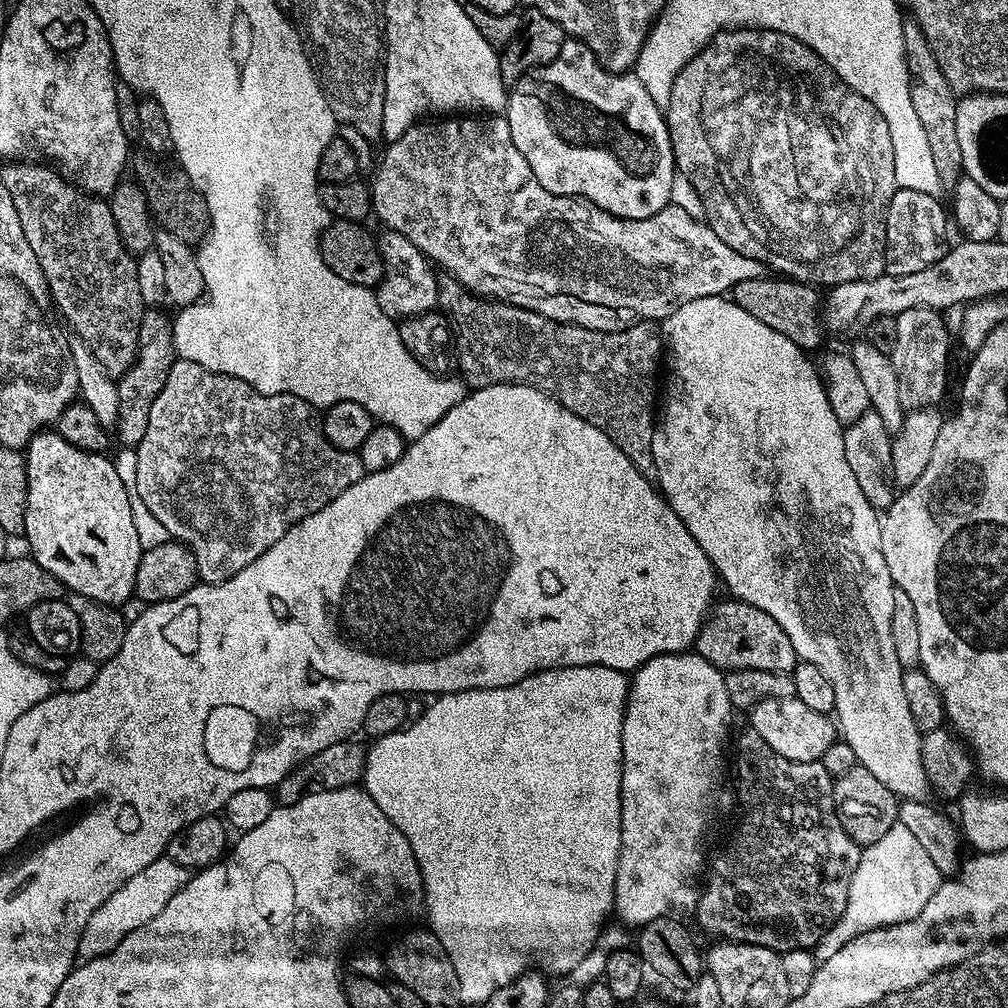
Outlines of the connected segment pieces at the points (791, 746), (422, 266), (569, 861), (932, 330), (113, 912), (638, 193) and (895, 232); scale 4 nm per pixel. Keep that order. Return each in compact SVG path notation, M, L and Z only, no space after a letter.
M795 698L767 700L758 702L750 710L752 716L751 731L765 740L782 758L790 758L798 762L819 760L822 754L838 739L838 728L831 715L810 710L806 702Z
M387 230L381 233L378 245L384 263L384 276L374 291L378 306L382 306L382 314L399 322L433 311L440 302L440 281L432 261L422 254L422 250L418 250L418 246L414 246L414 242L410 242L408 236Z
M591 664L590 666L570 666L569 668L546 668L535 672L532 676L522 678L516 684L502 686L501 688L471 688L465 692L446 692L435 697L436 700L420 717L413 719L403 730L394 734L373 739L371 741L372 749L367 749L364 757L364 774L362 777L362 787L365 792L378 802L378 810L406 834L406 842L414 850L414 858L420 867L422 882L424 883L424 908L428 912L430 931L439 938L450 962L454 962L454 974L458 974L458 983L462 985L462 994L468 999L469 1005L480 1006L485 1000L500 988L506 987L511 980L517 980L519 976L524 975L532 956L537 956L546 967L552 972L572 972L588 956L588 951L596 944L596 939L600 936L600 927L604 924L608 912L613 911L616 902L616 871L620 861L620 787L622 786L622 722L624 721L624 710L628 707L628 690L630 680L627 675L613 668Z
M914 306L914 310L902 310L902 314L895 317L898 334L890 355L894 375L898 378L898 399L908 412L939 405L948 388L948 350L952 342L954 346L954 340L952 336L948 337L944 316L941 309Z
M167 858L150 862L146 870L134 874L134 878L126 882L126 886L118 886L118 890L114 890L114 894L110 894L110 898L106 898L106 902L102 902L102 906L98 906L94 914L90 914L86 930L82 930L78 942L77 961L83 962L104 956L110 950L114 950L114 946L118 946L118 942L122 942L126 934L138 930L138 926L146 926L150 918L158 918L158 914L162 914L163 908L166 907L166 902L170 902L170 898L174 898L174 894L178 894L178 890L186 886L189 878L189 869L182 867L178 862Z
M565 39L562 50L558 50L558 58L554 58L549 64L543 64L541 68L531 68L523 78L511 89L506 105L506 119L510 126L510 138L514 138L514 146L522 150L522 158L530 162L530 170L534 170L534 178L550 190L550 194L559 196L575 196L588 200L594 206L606 210L623 220L641 220L658 214L658 210L667 208L670 203L670 186L676 177L676 159L670 146L670 134L668 124L664 121L664 112L646 94L646 86L635 74L621 74L610 72L593 52L586 47L581 40Z
M897 187L894 198L890 198L890 206L886 210L886 250L884 251L884 275L901 276L902 274L914 274L917 270L926 270L926 266L934 266L938 258L942 258L950 247L948 240L948 224L950 228L950 216L940 205L941 201L935 196L922 194L920 190L906 190Z

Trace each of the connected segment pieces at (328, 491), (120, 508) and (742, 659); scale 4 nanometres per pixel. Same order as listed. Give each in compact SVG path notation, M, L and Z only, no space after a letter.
M178 358L170 366L170 370L166 374L166 386L162 386L158 398L154 398L154 402L150 406L146 434L142 434L142 442L135 445L138 462L138 496L142 498L150 513L162 522L169 537L184 544L192 551L192 556L196 560L196 575L203 583L221 584L234 578L234 574L238 574L238 570L250 566L250 562L254 562L262 554L266 554L266 550L270 550L270 546L274 546L274 542L278 542L278 538L287 534L295 524L302 522L310 514L322 510L322 506L334 502L334 498L338 498L338 494L350 490L350 486L354 486L354 482L358 482L366 475L359 452L343 452L335 448L322 430L320 417L321 413L315 404L306 402L289 392L264 396L238 378L227 376L221 372L211 372L206 370L206 366L189 360Z
M41 430L32 437L26 449L26 514L23 539L28 539L27 551L33 560L60 579L69 593L77 592L88 602L109 606L124 606L133 599L136 590L138 562L142 551L137 527L131 518L130 499L114 463L107 455L87 452L70 446L55 430Z
M727 598L711 609L710 615L700 627L696 636L695 651L706 658L715 668L721 670L774 670L791 673L798 663L798 657L790 637L766 610L750 606L744 600Z

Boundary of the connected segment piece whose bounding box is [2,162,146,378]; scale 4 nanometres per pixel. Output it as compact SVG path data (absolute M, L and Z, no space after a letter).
M8 162L3 166L2 178L6 182L6 190L10 190L14 210L18 210L22 234L26 234L30 250L34 250L34 258L38 258L38 266L42 266L51 303L68 319L67 327L72 327L71 331L82 338L105 370L114 378L123 376L136 360L136 347L140 345L140 318L146 311L146 305L138 290L137 257L120 241L111 203L80 191L47 163Z

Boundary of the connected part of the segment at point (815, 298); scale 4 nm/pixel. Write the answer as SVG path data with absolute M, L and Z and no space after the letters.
M765 274L758 278L746 278L746 282L738 282L732 287L730 298L746 314L754 314L758 322L766 322L770 330L778 330L790 342L799 348L811 350L820 344L822 337L822 296L813 285L801 282L799 279L771 280L771 275Z

